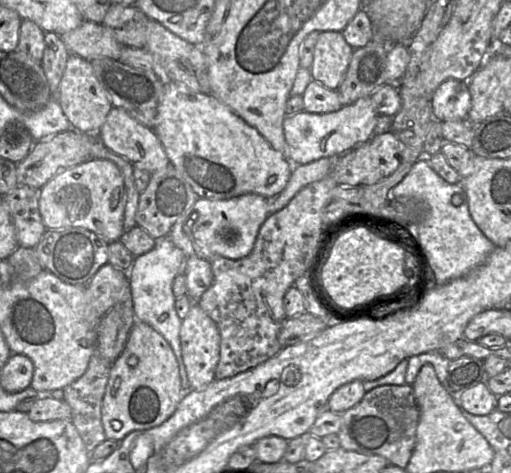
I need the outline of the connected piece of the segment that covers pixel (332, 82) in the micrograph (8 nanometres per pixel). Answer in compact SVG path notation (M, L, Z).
M322 31L314 47L310 72L314 81L337 90L340 86L354 49L341 32Z

